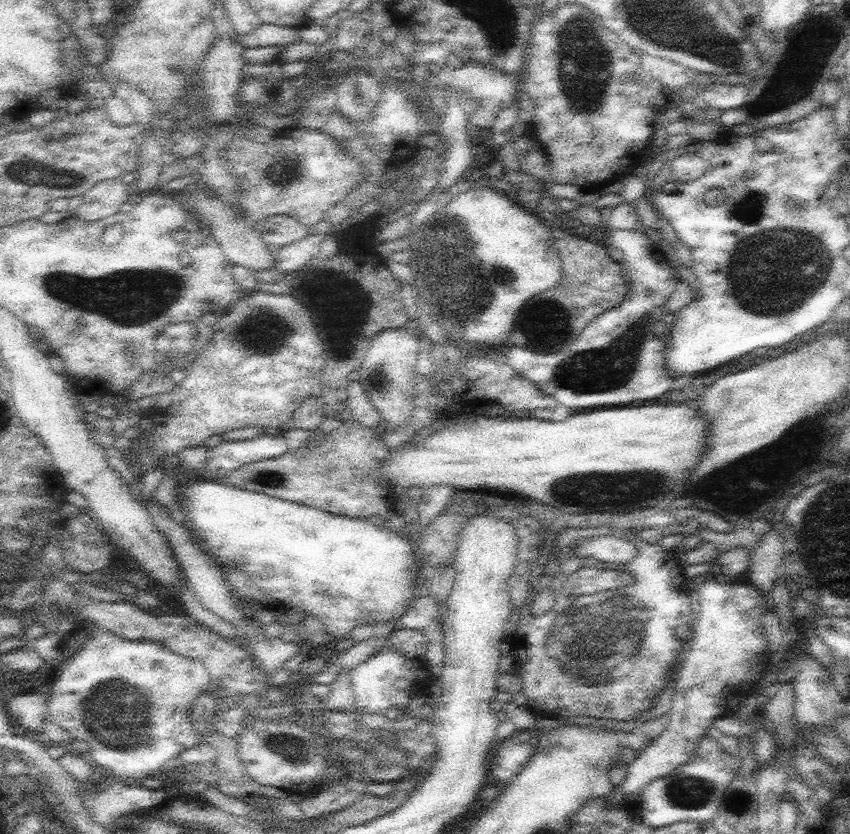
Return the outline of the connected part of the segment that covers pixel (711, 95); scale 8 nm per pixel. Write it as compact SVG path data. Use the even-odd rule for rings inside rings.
M713 84L707 88L701 88L703 100L707 108L719 108L719 110L733 110L743 104L747 104L749 86L731 86L731 84Z

